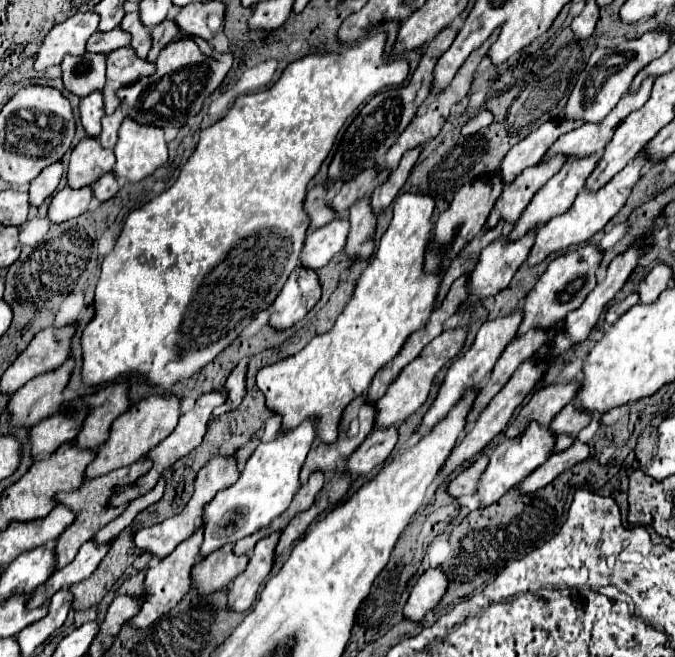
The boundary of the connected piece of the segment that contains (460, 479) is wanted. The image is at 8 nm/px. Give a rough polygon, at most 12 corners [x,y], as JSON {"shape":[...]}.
{"shape":[[480,455],[468,469],[460,471],[448,485],[456,499],[474,495],[488,467]]}

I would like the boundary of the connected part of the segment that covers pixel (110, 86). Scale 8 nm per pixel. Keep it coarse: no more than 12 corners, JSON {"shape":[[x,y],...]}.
{"shape":[[132,47],[108,53],[106,113],[120,105],[118,89],[152,75],[156,65]]}

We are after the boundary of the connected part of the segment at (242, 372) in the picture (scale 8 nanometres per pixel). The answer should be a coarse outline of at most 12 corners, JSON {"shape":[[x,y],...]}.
{"shape":[[248,357],[236,365],[226,379],[228,395],[222,407],[212,411],[212,417],[236,409],[246,395]]}

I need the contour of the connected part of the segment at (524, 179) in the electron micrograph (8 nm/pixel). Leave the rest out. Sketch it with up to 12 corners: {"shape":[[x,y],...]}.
{"shape":[[550,159],[522,171],[504,187],[486,229],[516,223],[532,195],[566,161]]}

